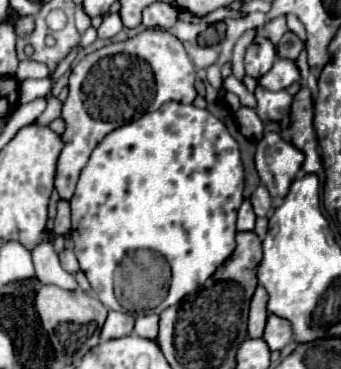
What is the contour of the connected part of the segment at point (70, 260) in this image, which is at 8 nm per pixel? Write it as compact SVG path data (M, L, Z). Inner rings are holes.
M62 250L58 256L60 256L60 264L66 272L78 272L78 260L72 250Z

